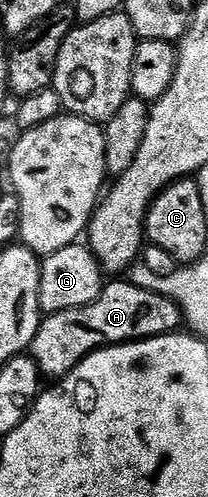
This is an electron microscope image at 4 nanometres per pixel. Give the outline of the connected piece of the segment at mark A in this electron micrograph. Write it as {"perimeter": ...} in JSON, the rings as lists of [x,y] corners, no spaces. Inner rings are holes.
{"perimeter":[[[109,281],[102,286],[101,295],[91,305],[83,305],[79,309],[67,309],[54,315],[45,315],[41,328],[35,333],[31,348],[32,359],[37,363],[37,370],[46,380],[60,381],[70,375],[91,353],[103,347],[116,347],[119,343],[135,343],[139,339],[150,339],[160,335],[171,335],[180,332],[183,327],[181,307],[174,299],[163,297],[151,289],[143,289],[128,281]]]}

